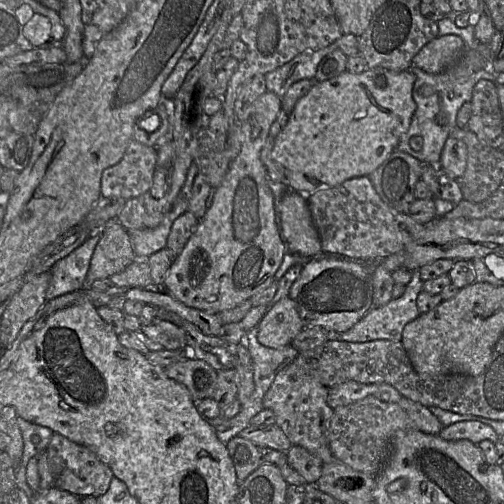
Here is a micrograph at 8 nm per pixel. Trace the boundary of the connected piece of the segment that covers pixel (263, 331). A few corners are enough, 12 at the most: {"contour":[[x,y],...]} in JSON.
{"contour":[[296,302],[270,305],[257,328],[258,342],[290,345],[304,326]]}

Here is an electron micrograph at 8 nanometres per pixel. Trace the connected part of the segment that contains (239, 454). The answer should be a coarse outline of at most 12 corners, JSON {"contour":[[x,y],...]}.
{"contour":[[240,436],[226,445],[238,485],[262,464],[282,466],[286,452]]}

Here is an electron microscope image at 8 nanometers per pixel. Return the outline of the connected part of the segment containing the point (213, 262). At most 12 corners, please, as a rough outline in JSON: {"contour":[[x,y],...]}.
{"contour":[[282,99],[238,121],[240,151],[165,287],[218,314],[275,280],[287,246],[260,151]]}

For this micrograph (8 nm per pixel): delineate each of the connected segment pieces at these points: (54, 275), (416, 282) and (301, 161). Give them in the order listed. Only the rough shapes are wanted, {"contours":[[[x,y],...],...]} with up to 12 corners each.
{"contours":[[[95,233],[53,266],[46,301],[83,289]],[[414,271],[404,294],[372,307],[340,341],[401,342],[419,315],[423,281]],[[410,71],[314,81],[275,137],[309,195],[375,171],[416,110]]]}

